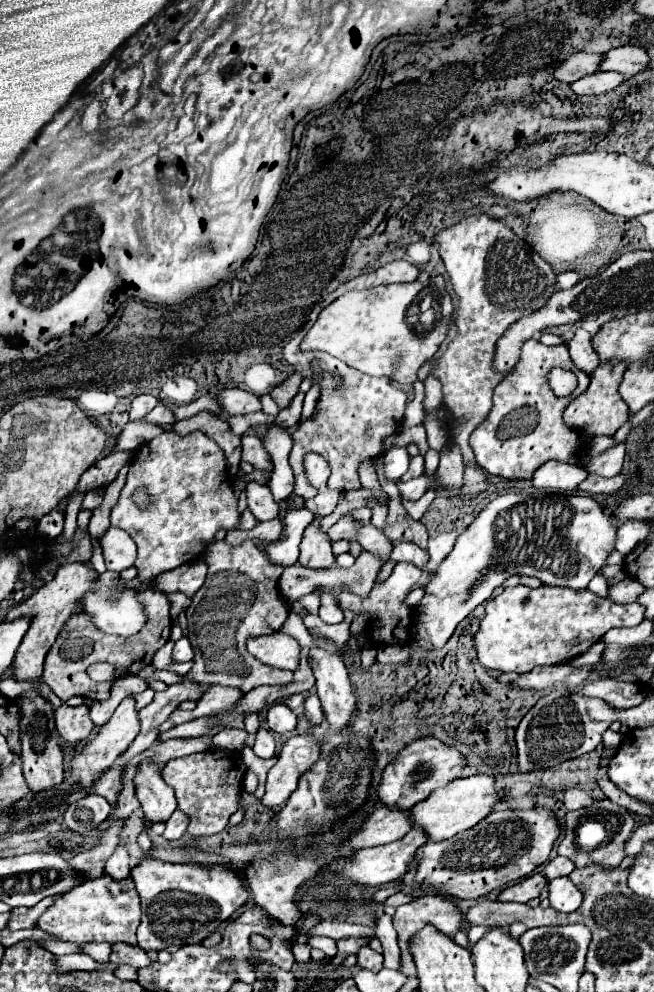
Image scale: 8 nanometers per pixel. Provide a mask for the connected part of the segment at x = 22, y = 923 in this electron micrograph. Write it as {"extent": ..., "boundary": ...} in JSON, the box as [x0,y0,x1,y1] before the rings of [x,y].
{"extent":[6,897,54,931],"boundary":[[[48,897],[48,899],[40,901],[40,903],[38,903],[36,907],[32,907],[32,909],[24,909],[24,907],[12,909],[6,927],[8,927],[10,931],[18,931],[18,929],[28,929],[28,927],[32,927],[32,923],[38,921],[38,915],[52,903],[52,899],[54,899],[54,897]]]}

